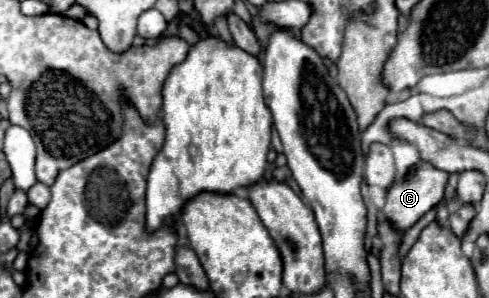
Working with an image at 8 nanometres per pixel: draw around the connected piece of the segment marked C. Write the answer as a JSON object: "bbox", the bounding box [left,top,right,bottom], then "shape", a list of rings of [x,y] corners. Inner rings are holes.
{"bbox":[382,162,448,230],"shape":[[[418,162],[412,166],[412,176],[398,178],[390,188],[386,196],[386,206],[382,208],[382,216],[396,228],[396,230],[408,230],[412,228],[432,206],[436,206],[444,196],[444,186],[448,182],[448,172],[442,172],[438,168],[428,166],[426,162]]]}

